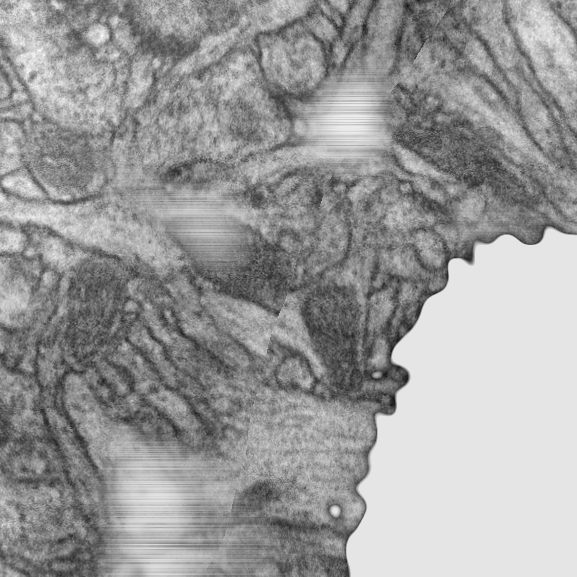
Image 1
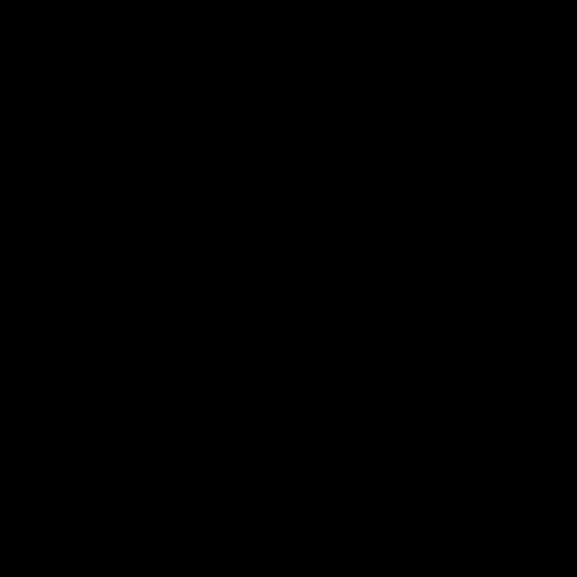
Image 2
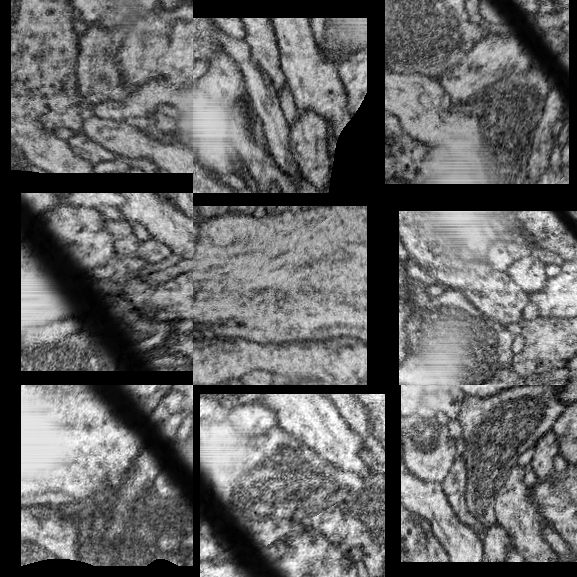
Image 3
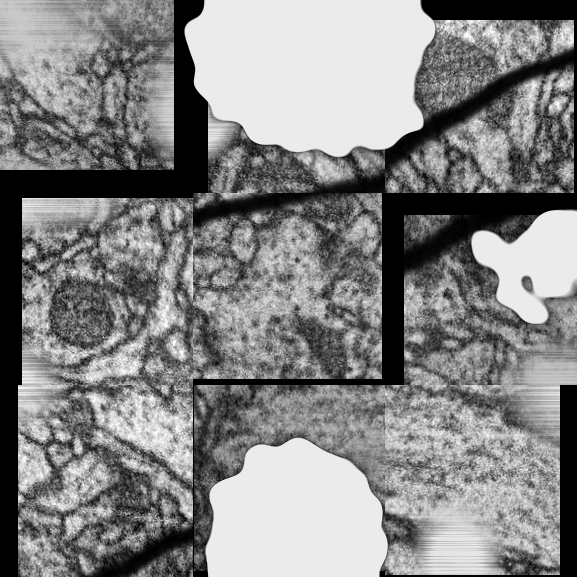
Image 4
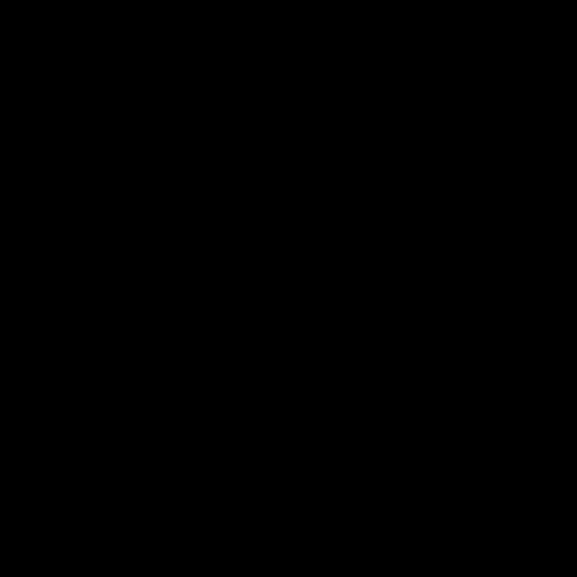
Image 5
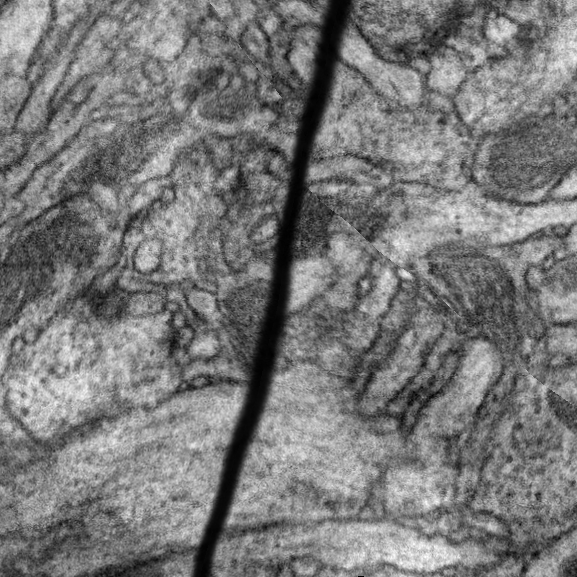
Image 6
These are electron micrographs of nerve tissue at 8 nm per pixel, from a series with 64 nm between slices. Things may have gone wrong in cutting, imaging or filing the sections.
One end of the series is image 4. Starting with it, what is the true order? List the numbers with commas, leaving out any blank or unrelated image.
4, 1, 6, 3

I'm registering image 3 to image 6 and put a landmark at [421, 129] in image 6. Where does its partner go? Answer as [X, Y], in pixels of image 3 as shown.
[556, 324]

